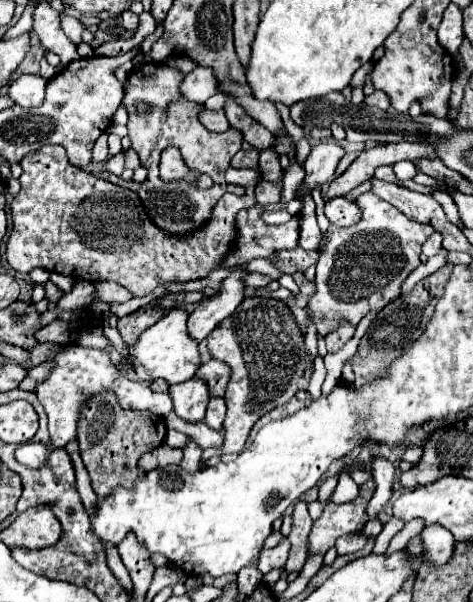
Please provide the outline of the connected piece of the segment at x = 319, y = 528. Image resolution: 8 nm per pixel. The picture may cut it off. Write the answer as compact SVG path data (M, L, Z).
M367 481L359 485L357 499L343 505L327 503L323 515L313 523L309 535L309 553L325 555L325 551L335 543L337 537L361 531L365 527L365 509L369 499L373 497L373 489L375 483Z

